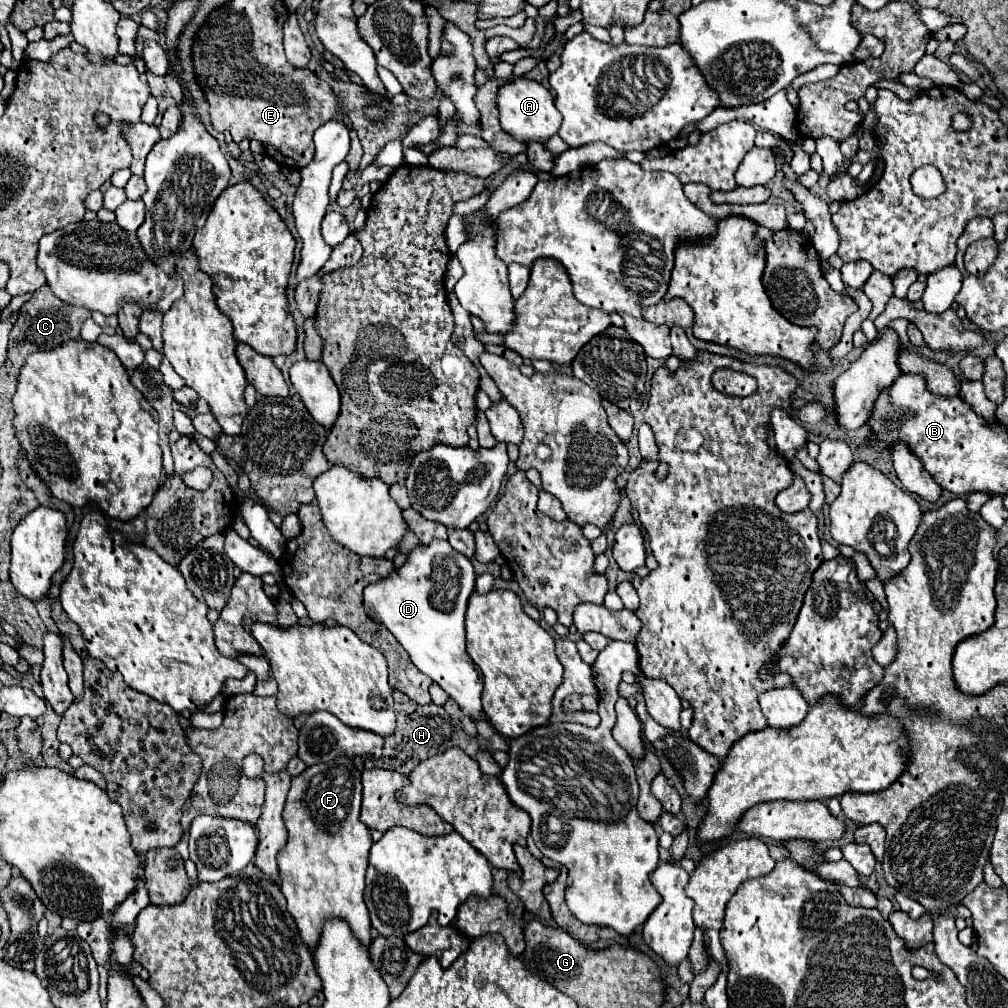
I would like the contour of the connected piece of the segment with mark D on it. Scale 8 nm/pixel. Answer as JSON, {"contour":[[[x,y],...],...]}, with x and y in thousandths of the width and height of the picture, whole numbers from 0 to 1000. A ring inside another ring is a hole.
{"contour":[[[442,536],[438,538],[427,538],[427,542],[415,542],[415,546],[409,546],[403,552],[403,560],[393,563],[383,575],[369,577],[361,583],[361,601],[367,607],[367,613],[381,619],[393,635],[401,641],[401,645],[407,649],[407,655],[411,661],[427,671],[442,688],[452,694],[458,700],[458,706],[468,712],[478,712],[478,667],[468,657],[468,653],[462,647],[462,633],[460,633],[460,611],[462,611],[462,599],[466,589],[470,587],[470,575],[472,567],[468,558],[452,548]]]}

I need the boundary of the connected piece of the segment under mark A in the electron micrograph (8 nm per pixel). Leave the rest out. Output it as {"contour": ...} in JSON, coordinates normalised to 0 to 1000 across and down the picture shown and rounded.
{"contour":[[[512,77],[508,83],[502,83],[494,89],[494,111],[498,129],[522,143],[524,141],[542,143],[554,131],[558,121],[558,115],[550,105],[548,93],[538,83],[524,77]]]}

